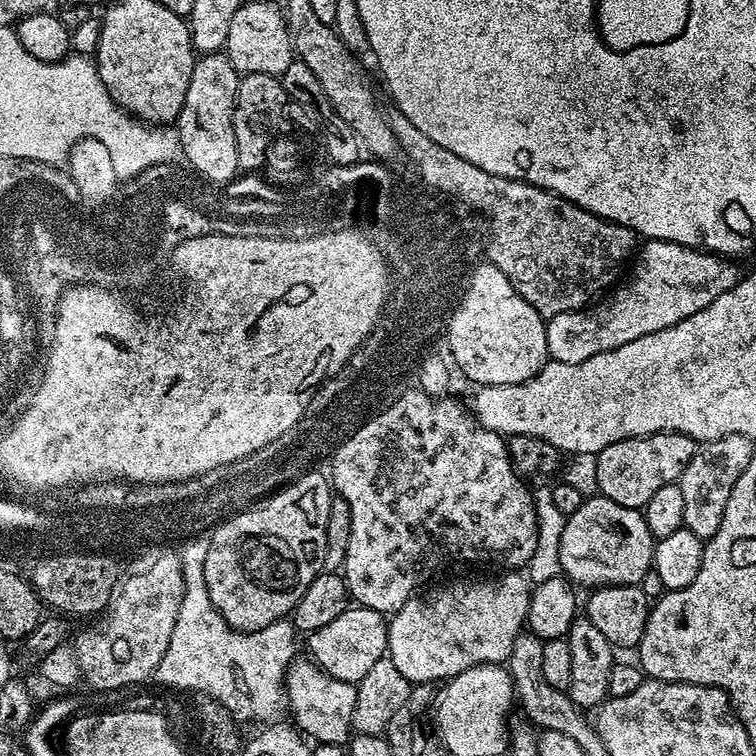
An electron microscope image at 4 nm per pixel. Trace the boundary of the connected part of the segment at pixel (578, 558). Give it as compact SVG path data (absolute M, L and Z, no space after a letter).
M599 494L587 497L582 506L566 519L560 542L563 575L585 588L639 585L645 572L651 568L655 541L639 509L620 506Z

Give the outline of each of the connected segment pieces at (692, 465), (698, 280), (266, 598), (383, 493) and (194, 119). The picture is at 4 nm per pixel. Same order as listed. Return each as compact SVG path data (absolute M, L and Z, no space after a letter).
M726 434L722 438L705 440L699 445L690 458L686 470L679 478L684 507L684 527L689 528L698 538L707 542L714 534L718 534L718 526L722 526L722 514L726 514L726 502L730 502L730 493L738 478L742 478L742 470L750 466L750 458L754 455L754 441L742 434Z
M647 239L643 244L635 255L632 270L629 269L630 276L609 293L608 300L602 298L596 302L598 304L547 319L549 359L577 365L594 354L617 349L635 338L676 325L714 302L719 294L732 289L742 275L741 269L734 265L737 263L716 253L682 246L671 240Z
M315 470L306 474L301 480L295 480L287 487L279 489L263 502L244 509L211 529L208 536L210 550L204 563L206 590L218 614L222 614L224 621L239 632L262 630L285 619L296 607L298 598L306 594L306 586L310 586L310 582L314 582L314 578L324 571L326 518L330 518L330 502L334 489L329 477L320 472Z
M419 391L411 395L404 395L400 403L391 411L368 424L356 439L348 439L348 458L360 456L358 460L348 460L348 478L352 480L352 486L348 484L348 494L344 501L350 506L350 518L352 529L350 530L350 546L346 550L342 575L348 587L349 597L359 607L378 610L385 614L395 614L411 596L417 595L429 583L431 576L452 568L455 564L493 564L499 570L524 570L534 556L535 547L538 545L538 519L535 518L535 502L529 485L521 477L517 476L508 457L508 446L505 437L498 432L492 432L483 428L467 407L464 408L459 399L452 402L434 402L425 399Z
M223 51L201 55L194 66L194 74L190 74L190 86L186 90L180 119L174 124L179 151L188 159L187 167L216 185L235 181L241 171L234 142L234 106L240 78L241 73L237 72Z

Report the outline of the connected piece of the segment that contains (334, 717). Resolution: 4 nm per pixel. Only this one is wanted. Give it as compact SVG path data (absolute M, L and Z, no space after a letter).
M311 658L293 659L284 676L286 702L292 708L291 719L305 737L322 744L343 744L353 731L356 685L347 684L326 674Z

